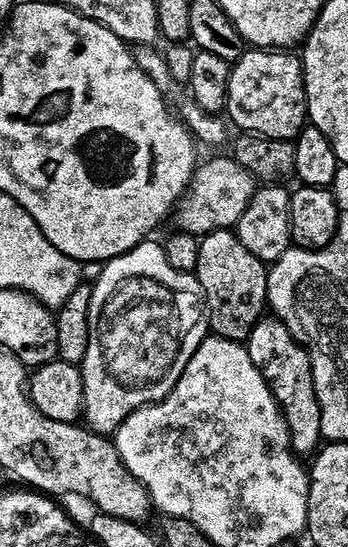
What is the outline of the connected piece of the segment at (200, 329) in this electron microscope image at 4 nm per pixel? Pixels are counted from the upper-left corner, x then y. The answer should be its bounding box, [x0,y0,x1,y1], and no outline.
[78,241,209,433]

